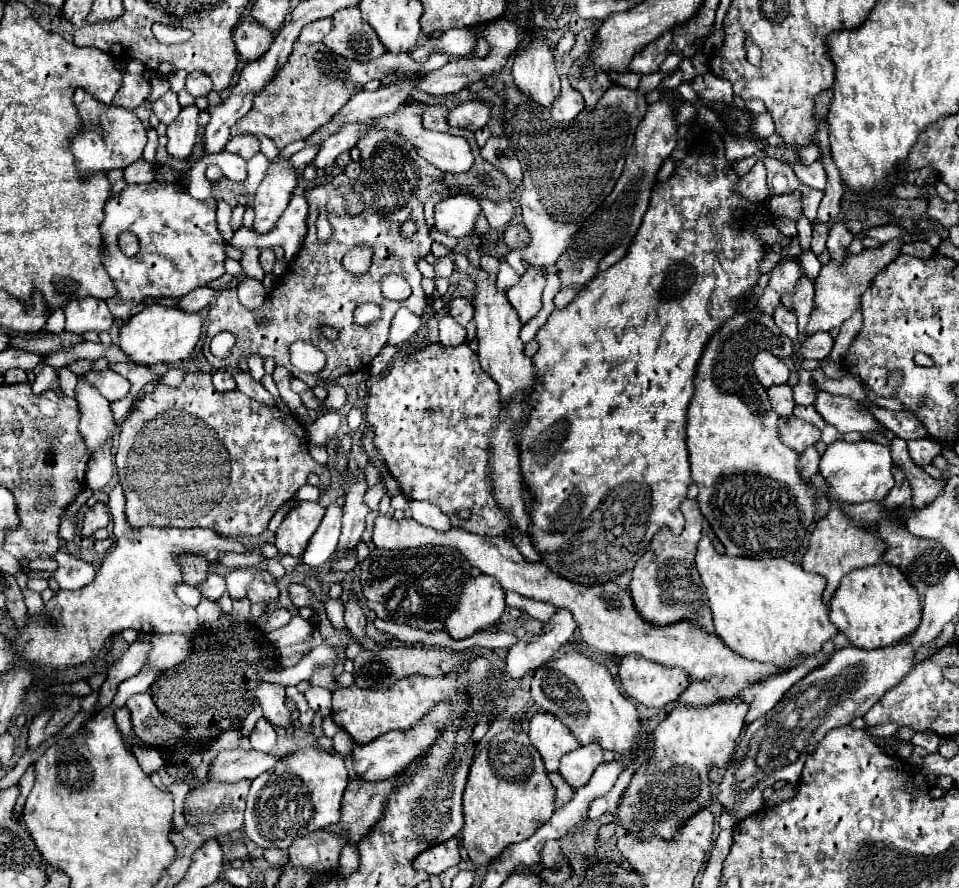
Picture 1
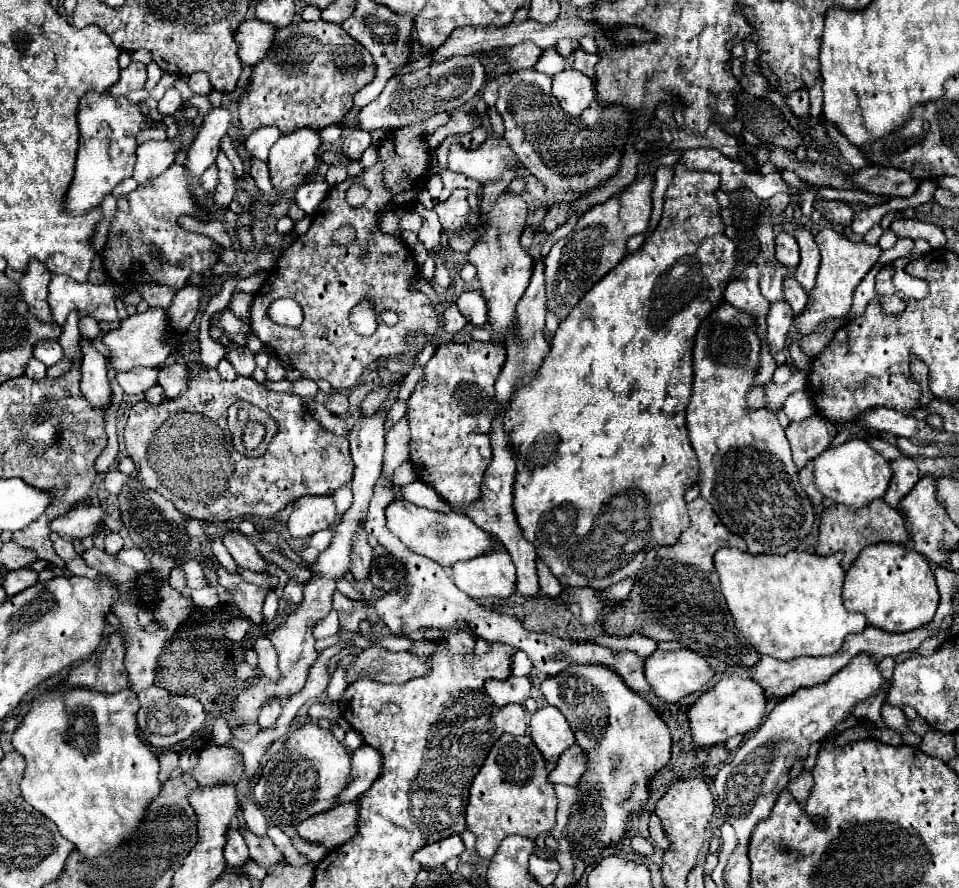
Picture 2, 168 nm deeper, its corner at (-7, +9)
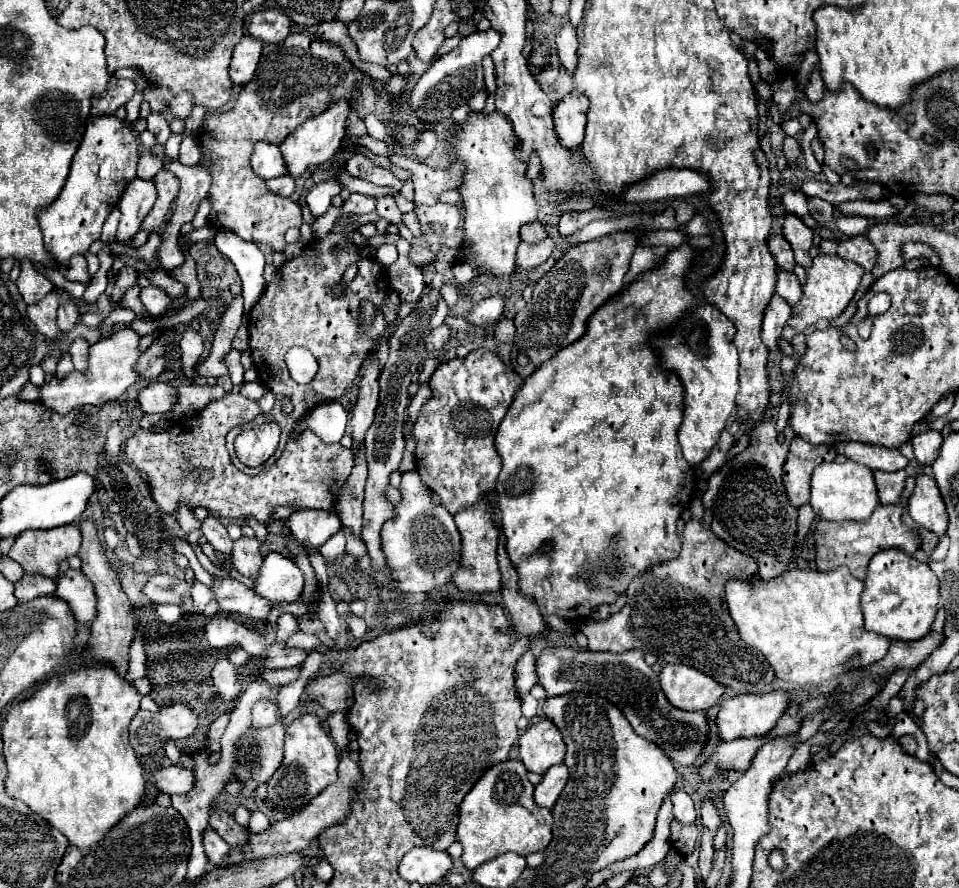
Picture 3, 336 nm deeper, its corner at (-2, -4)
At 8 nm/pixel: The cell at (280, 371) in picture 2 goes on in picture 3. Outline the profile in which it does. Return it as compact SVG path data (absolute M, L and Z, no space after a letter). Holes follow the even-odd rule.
M256 380L256 382L244 382L242 388L240 388L240 394L244 394L246 398L252 398L252 400L260 400L266 392L268 390L266 390L266 386L260 380Z

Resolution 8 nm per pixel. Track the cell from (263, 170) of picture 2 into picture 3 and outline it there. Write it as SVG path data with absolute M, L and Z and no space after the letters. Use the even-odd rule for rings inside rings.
M288 174L286 176L280 176L280 178L266 180L266 186L268 186L270 192L280 194L280 196L290 196L294 192L294 180Z

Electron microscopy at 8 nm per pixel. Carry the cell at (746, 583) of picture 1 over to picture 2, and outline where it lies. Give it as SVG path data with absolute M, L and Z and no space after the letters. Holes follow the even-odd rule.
M723 547L715 553L715 571L721 579L721 591L725 595L727 607L737 623L737 629L745 639L757 647L761 655L771 655L781 661L791 661L799 655L823 657L841 649L849 633L861 633L869 623L861 613L851 613L845 609L841 599L845 569L841 567L843 553L829 557L789 551L787 555L751 555L733 547Z

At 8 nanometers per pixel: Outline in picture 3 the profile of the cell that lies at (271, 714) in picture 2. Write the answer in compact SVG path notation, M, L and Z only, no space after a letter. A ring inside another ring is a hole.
M264 700L264 702L256 702L256 706L252 708L252 724L254 728L266 728L276 724L278 720L278 708L272 700Z

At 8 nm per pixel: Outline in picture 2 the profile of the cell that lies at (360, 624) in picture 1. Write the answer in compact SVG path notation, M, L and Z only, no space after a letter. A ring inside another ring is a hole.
M361 527L353 537L351 549L351 573L355 575L357 583L365 583L369 577L369 563L371 563L371 547L367 543L367 533Z

